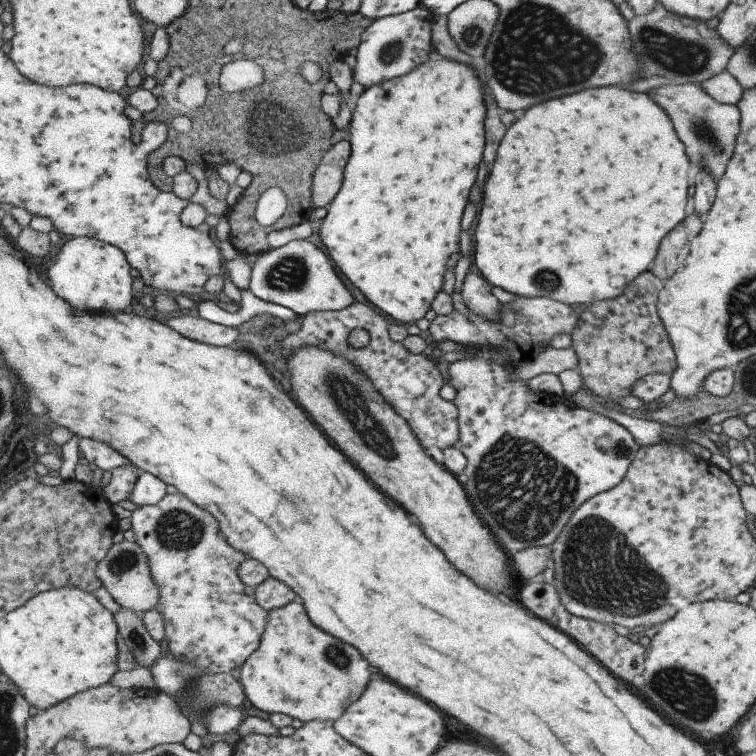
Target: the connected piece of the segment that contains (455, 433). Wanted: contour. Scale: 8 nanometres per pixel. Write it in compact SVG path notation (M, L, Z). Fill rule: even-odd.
M356 302L345 310L310 312L304 317L300 329L283 340L280 354L289 360L289 356L303 346L317 346L333 352L353 362L361 372L365 372L375 384L375 388L381 392L381 396L393 405L393 410L407 420L423 448L435 446L444 451L459 445L460 409L454 401L447 401L439 394L443 385L448 384L447 380L443 378L435 362L421 354L409 352L403 342L391 340L385 316L381 316L373 306ZM357 328L366 330L370 337L370 341L363 348L353 348L349 344L351 332Z

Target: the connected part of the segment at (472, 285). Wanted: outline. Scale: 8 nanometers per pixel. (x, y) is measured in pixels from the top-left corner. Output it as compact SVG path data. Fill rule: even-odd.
M467 272L461 295L466 308L477 316L499 320L503 305L491 292L492 284L480 273Z

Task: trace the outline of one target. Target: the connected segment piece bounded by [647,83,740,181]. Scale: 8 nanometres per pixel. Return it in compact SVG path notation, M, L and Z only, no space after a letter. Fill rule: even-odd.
M695 83L658 86L647 94L668 114L676 135L681 144L685 145L689 160L693 162L695 169L707 170L716 181L731 158L739 132L740 112L736 105L715 102Z

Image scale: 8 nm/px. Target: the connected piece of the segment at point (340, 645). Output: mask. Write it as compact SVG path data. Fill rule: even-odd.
M301 602L270 611L260 647L240 668L247 699L253 706L269 714L281 712L304 723L339 720L357 702L371 682L371 664L351 644L317 628ZM301 610L301 638L299 638ZM301 640L301 646L299 646ZM301 648L301 654L299 654Z

